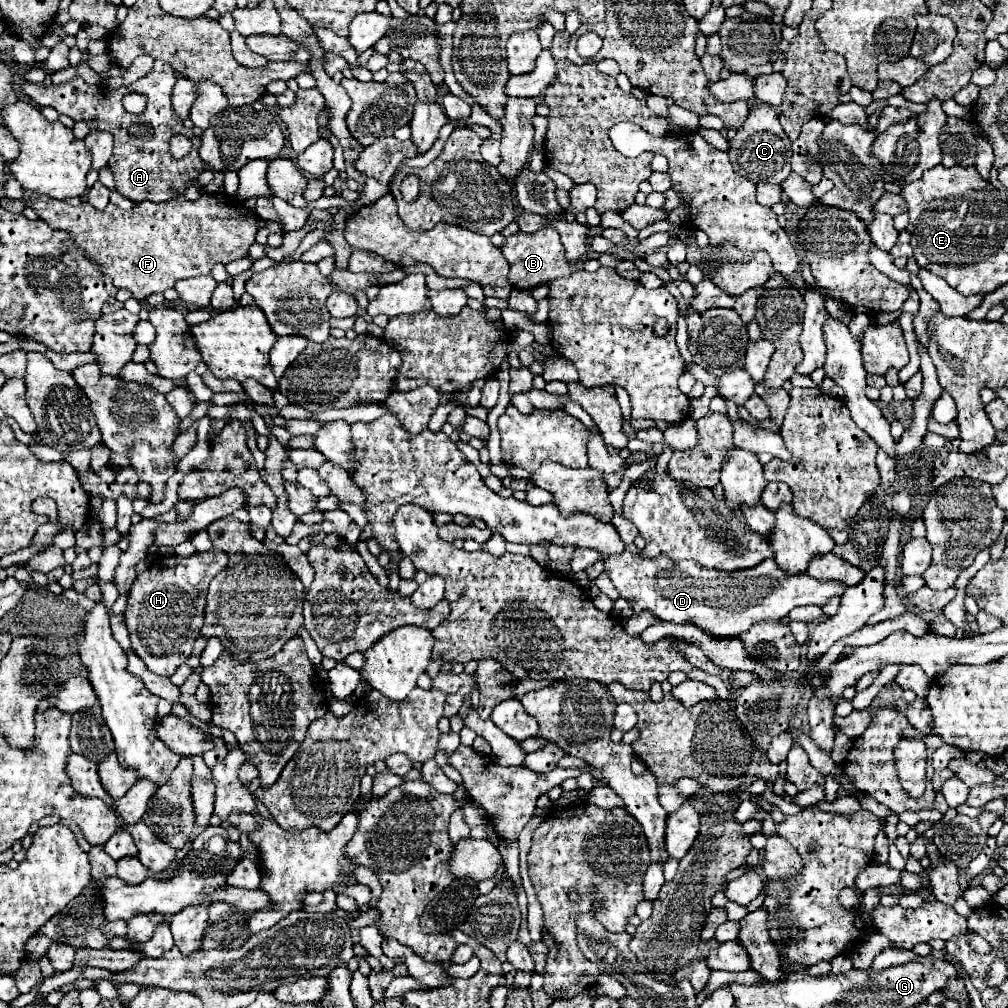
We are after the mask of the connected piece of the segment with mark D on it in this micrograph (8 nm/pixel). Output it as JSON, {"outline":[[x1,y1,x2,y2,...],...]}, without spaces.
{"outline":[[625,550,623,554,605,558,605,572,635,614,647,610,663,622,697,624,697,628,703,628,703,632,719,640,737,638,761,620,781,620,797,606,825,604,845,590,839,582,819,582,809,574,789,576,773,558,763,560,763,564,757,564,755,568,719,572,703,568,693,560,673,562,665,556,645,558]]}

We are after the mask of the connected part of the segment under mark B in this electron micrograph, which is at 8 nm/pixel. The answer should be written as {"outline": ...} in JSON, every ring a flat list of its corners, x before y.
{"outline":[[541,228,533,234,517,232,505,238,505,244,499,250,509,262,509,282,517,290,531,290,535,286,549,284,551,280,571,276,571,266,565,260,563,244,559,240,559,234,553,228]]}

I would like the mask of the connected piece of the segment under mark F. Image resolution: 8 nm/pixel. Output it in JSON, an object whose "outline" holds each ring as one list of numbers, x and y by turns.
{"outline":[[23,192,25,204,37,212,41,220,45,220,51,228,59,228,71,232,77,246,85,250,107,276,111,276,115,288,127,288,133,292,137,300,145,300,153,292,165,292,173,288,177,280,209,274,215,264,229,264,233,260,245,258,249,246,255,242,255,234,261,228,267,228,267,222,257,216,257,212,249,210,237,198,227,194,203,194,199,200,189,202,183,196,165,202,139,202,131,210,121,210,109,204,105,210,91,208,91,204,83,202,79,206,71,206,69,202,39,196,33,192]]}

